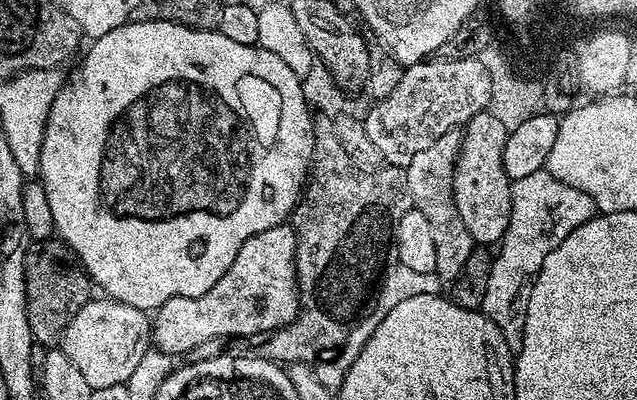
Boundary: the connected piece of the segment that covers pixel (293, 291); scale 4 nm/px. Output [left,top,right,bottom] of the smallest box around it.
[151,222,297,357]

